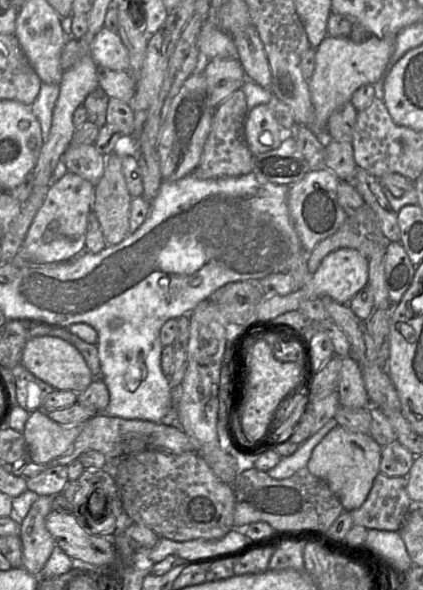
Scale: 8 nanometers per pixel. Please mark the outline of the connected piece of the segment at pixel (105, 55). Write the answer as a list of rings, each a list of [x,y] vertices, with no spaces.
[[[103,27],[90,44],[90,55],[97,66],[129,71],[129,54],[118,33]]]

